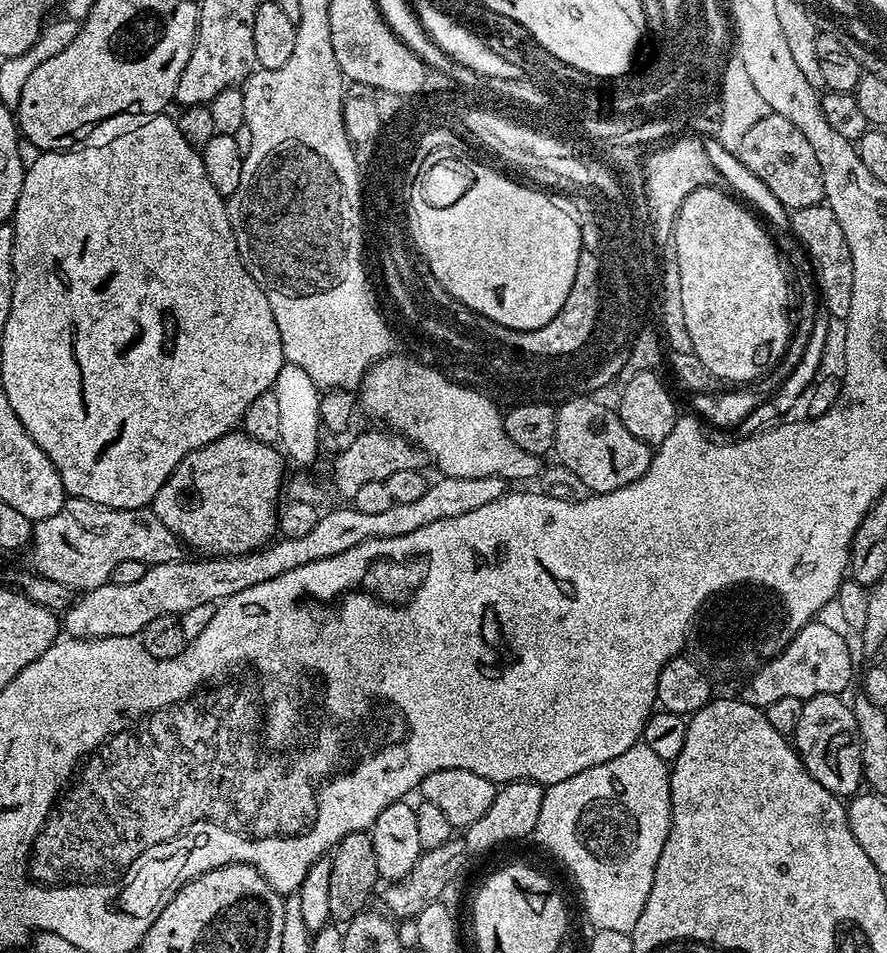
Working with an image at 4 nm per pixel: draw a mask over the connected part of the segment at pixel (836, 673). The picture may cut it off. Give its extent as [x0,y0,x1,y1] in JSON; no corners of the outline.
[742,622,852,710]

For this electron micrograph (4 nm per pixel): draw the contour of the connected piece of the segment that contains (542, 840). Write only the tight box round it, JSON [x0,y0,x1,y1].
[534,742,672,933]

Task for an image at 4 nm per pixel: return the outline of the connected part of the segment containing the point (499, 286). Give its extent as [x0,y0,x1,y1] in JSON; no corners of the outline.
[411,162,580,331]

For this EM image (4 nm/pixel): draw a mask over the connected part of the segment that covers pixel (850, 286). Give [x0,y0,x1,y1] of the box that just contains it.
[790,202,854,321]

